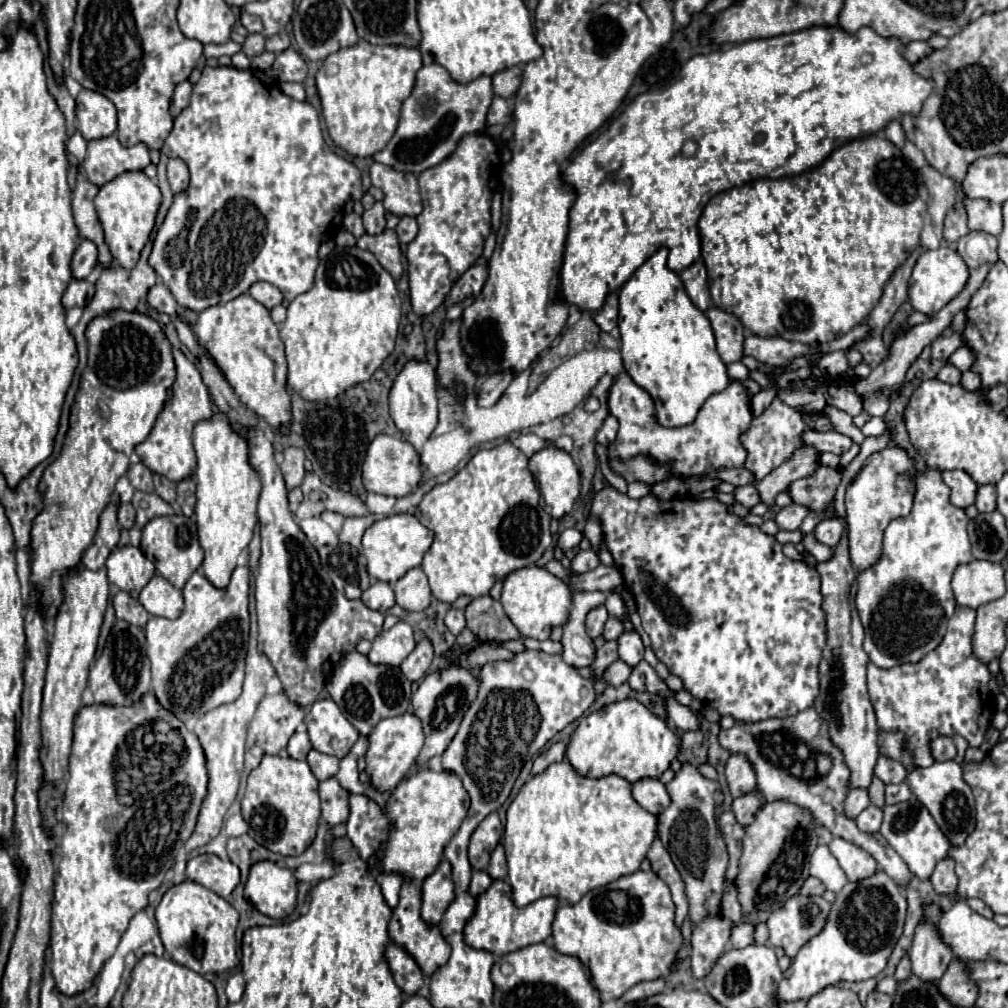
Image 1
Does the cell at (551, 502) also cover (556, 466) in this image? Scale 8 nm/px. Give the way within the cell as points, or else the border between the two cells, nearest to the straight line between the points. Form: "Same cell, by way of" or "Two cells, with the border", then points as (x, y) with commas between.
Same cell, by way of (564, 475)

